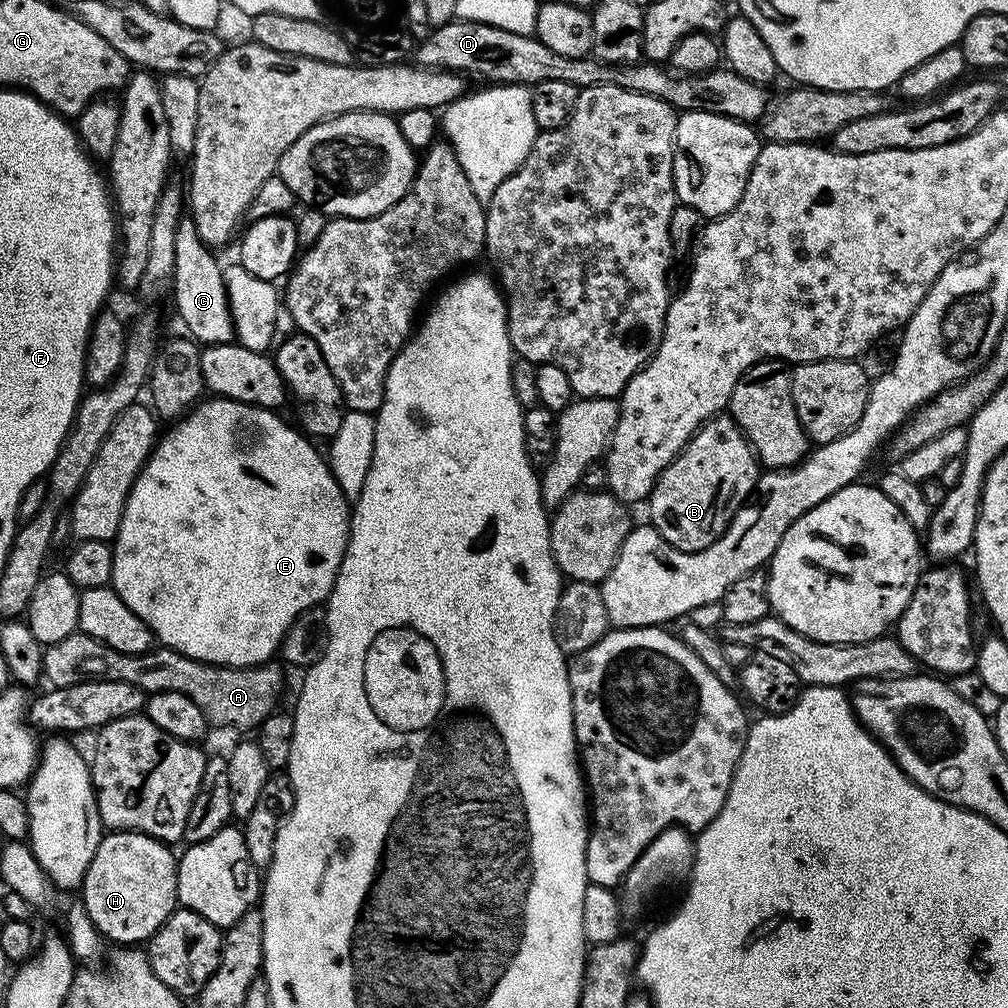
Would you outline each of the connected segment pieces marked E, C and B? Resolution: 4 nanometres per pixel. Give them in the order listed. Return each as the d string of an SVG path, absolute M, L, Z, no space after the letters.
M204 398L187 416L169 428L172 429L165 436L163 433L157 439L156 447L144 463L126 500L112 549L114 570L111 587L115 588L122 602L126 602L126 606L130 606L130 610L148 624L153 637L165 648L172 648L192 660L201 660L203 664L222 664L226 668L254 668L257 664L267 664L277 655L290 625L307 608L323 605L331 596L336 575L340 573L340 563L348 548L350 501L342 494L338 482L334 482L334 474L328 469L328 461L321 449L319 452L303 431L292 429L271 408L260 408L237 400Z
M191 218L181 219L174 238L174 266L172 280L176 284L176 312L185 324L187 335L201 346L233 343L236 327L232 324L232 310L228 305L228 291L224 281L224 268L216 261L217 253L202 242L196 224Z
M721 414L713 416L693 434L684 449L676 455L662 470L658 482L652 487L652 494L646 501L651 527L666 538L678 550L683 552L697 552L710 546L728 528L728 523L736 517L736 511L744 507L746 501L753 495L756 481L762 475L761 465L756 453L753 452L748 437L745 436L731 415Z

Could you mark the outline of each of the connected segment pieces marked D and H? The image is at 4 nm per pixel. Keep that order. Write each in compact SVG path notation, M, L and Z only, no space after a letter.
M453 18L449 24L433 27L428 37L419 41L414 60L422 68L458 72L469 77L482 76L488 79L485 81L495 82L500 86L531 86L550 78L562 78L562 82L575 84L579 89L595 84L617 84L631 92L657 96L677 110L716 112L719 116L745 122L759 121L770 104L770 100L764 97L765 85L742 78L727 66L717 66L708 72L671 74L672 76L668 76L667 67L664 69L664 66L656 62L609 66L591 55L566 58L566 54L557 54L555 50L550 50L550 46L537 40L535 35L514 34L514 30L502 30L486 22L459 18Z
M109 831L104 834L97 847L97 852L85 872L82 883L84 897L82 903L90 922L100 931L105 941L113 940L116 946L140 946L152 939L153 934L166 922L171 912L176 911L176 865L177 853L165 844L163 840L156 840L141 832Z

